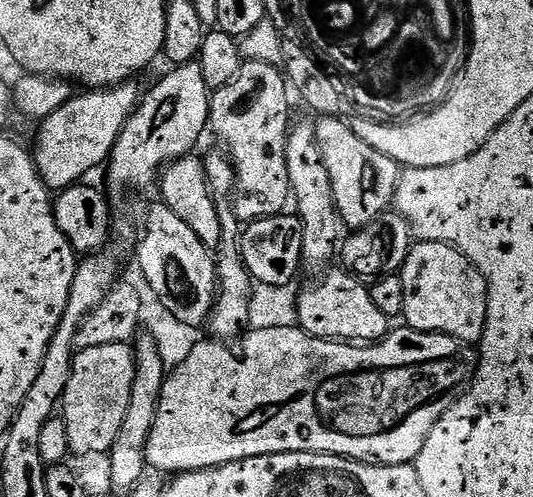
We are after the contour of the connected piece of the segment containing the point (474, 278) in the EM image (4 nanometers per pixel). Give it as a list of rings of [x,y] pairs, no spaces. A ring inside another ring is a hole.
[[[443,242],[414,243],[400,270],[403,282],[403,320],[420,332],[438,332],[476,345],[487,322],[487,282],[481,271],[459,250]]]

